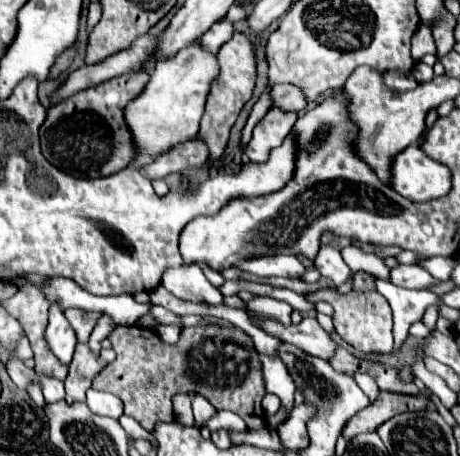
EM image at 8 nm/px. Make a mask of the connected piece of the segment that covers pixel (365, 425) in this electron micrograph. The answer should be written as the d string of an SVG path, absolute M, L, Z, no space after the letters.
M425 390L421 396L403 396L403 394L391 394L391 392L379 392L377 400L357 412L343 428L345 440L351 440L359 432L375 432L377 426L387 422L389 418L403 414L403 412L415 412L423 410L425 402L429 398L429 390Z

